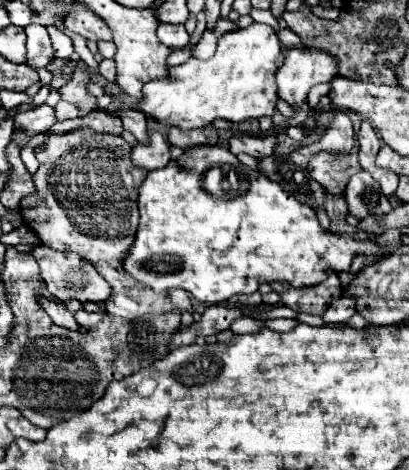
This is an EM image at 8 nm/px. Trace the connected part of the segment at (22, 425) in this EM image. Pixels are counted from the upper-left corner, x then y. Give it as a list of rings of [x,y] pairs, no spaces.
[[[26,418],[10,420],[10,422],[8,422],[8,428],[10,428],[10,432],[12,432],[16,438],[26,438],[26,440],[32,440],[32,442],[40,442],[40,440],[46,438],[46,430],[34,426],[34,424],[28,422]]]

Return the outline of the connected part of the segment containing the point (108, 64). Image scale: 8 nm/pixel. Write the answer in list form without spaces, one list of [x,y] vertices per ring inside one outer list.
[[[103,59],[99,64],[99,73],[108,81],[116,79],[116,65],[113,59]]]

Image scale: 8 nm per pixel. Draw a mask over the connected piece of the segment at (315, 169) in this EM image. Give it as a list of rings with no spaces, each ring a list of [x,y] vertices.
[[[354,146],[346,154],[330,154],[330,152],[318,152],[310,156],[308,160],[308,172],[310,176],[320,182],[332,196],[338,196],[338,192],[348,184],[350,176],[360,170],[358,164],[358,148]]]

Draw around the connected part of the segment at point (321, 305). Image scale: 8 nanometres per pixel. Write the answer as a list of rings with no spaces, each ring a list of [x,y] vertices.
[[[330,274],[328,280],[316,286],[308,286],[308,288],[294,288],[282,282],[272,282],[270,286],[280,294],[284,306],[296,312],[308,312],[308,314],[318,314],[318,316],[322,316],[324,310],[344,294],[342,284],[336,274]]]

